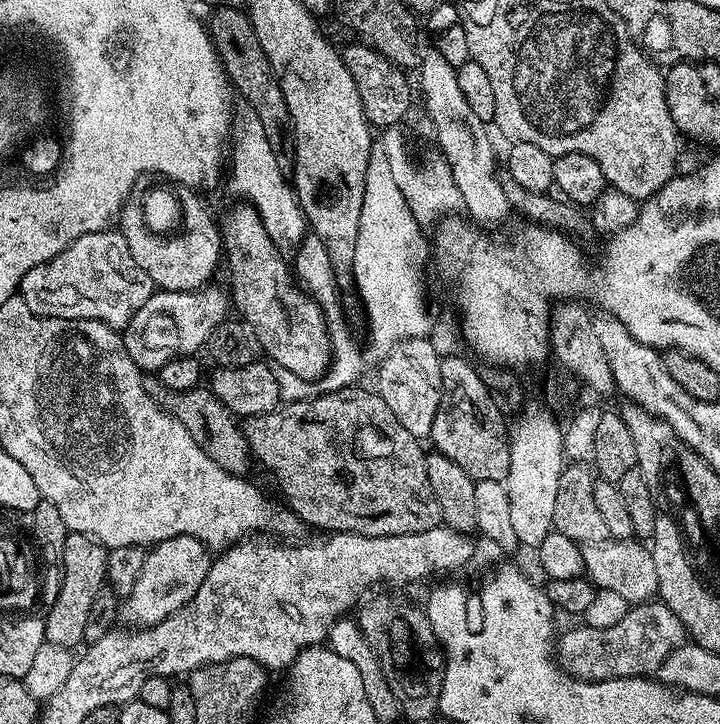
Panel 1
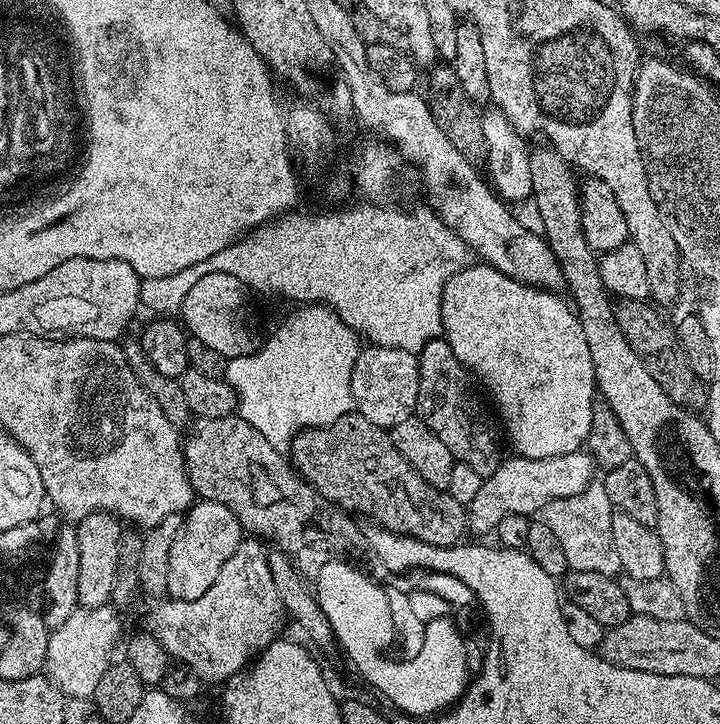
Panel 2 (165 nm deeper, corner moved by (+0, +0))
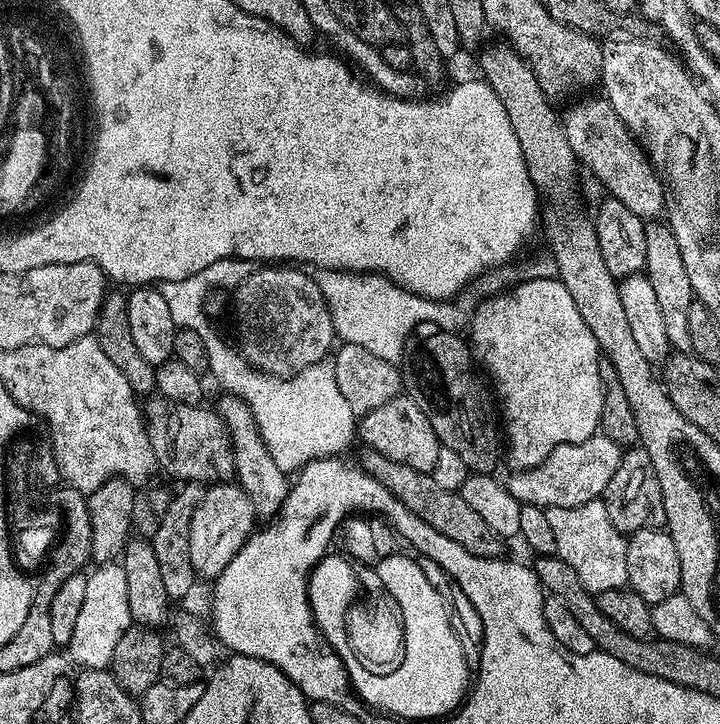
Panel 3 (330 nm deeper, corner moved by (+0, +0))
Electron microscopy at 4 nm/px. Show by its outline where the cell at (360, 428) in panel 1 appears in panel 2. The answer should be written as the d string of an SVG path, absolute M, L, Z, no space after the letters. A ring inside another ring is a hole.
M353 410L328 427L307 428L297 433L290 447L290 460L296 472L329 503L357 517L368 516L364 518L371 523L381 524L394 534L409 536L430 546L453 548L465 539L468 532L465 505L454 502L447 490L432 488L430 482L426 482L422 474L418 474L418 470L414 470L414 466L410 466L410 462L398 454L398 446L394 446L391 435L385 429L374 426L370 418L362 418L360 412Z

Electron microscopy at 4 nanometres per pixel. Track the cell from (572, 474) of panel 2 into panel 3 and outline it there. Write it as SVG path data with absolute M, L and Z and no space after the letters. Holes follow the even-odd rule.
M597 434L586 438L586 442L563 444L550 450L550 454L538 466L513 471L511 473L513 476L506 480L506 486L510 490L510 494L514 494L514 498L521 504L533 504L543 509L582 506L586 502L603 497L610 478L614 478L614 470L618 470L621 455L621 445L615 444L613 440L602 434Z

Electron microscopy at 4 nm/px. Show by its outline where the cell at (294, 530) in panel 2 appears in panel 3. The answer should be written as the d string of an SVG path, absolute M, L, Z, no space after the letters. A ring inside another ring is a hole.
M161 396L150 399L142 408L149 451L170 475L180 482L206 486L221 483L233 475L232 456L224 443L223 424L218 412L200 404L174 403Z

